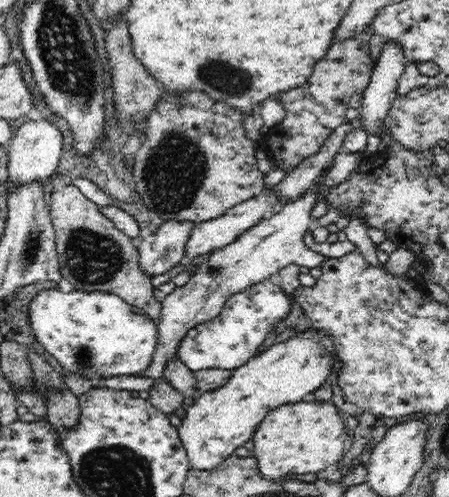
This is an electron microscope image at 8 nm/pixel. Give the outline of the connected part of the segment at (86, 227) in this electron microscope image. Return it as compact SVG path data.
M67 185L61 192L52 192L49 201L63 278L76 290L98 290L119 295L128 304L142 308L145 315L157 322L162 303L154 296L151 275L142 270L139 250L132 244L132 239L116 228L101 212L101 207L85 198L76 186Z

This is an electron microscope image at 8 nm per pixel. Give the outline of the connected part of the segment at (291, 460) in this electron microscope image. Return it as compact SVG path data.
M305 399L279 406L264 417L253 435L254 457L258 461L260 474L276 481L287 474L316 474L331 469L344 454L347 428L338 408L333 404Z

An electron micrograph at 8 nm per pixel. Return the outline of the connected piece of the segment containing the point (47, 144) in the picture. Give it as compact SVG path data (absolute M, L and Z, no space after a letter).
M26 118L22 119L17 125L16 134L13 134L9 146L6 148L9 157L7 195L9 188L12 188L14 184L24 184L26 180L36 178L46 180L55 173L62 155L62 140L62 132L50 120L31 121Z

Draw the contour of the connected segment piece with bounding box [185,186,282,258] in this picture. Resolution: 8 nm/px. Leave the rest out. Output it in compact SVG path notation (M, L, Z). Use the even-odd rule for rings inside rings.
M276 186L266 189L259 195L250 200L240 202L233 208L230 208L220 218L214 218L214 220L208 220L207 222L196 223L188 242L185 246L185 254L188 258L196 258L198 256L204 257L205 254L211 254L215 250L232 244L238 236L244 234L244 232L250 230L252 226L257 226L262 220L269 218L278 212L282 204L281 200L277 199Z

